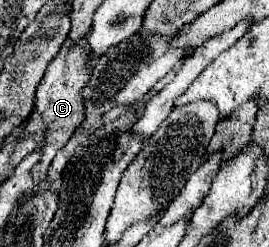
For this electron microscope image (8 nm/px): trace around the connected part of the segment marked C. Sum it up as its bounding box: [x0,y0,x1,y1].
[25,38,93,182]

